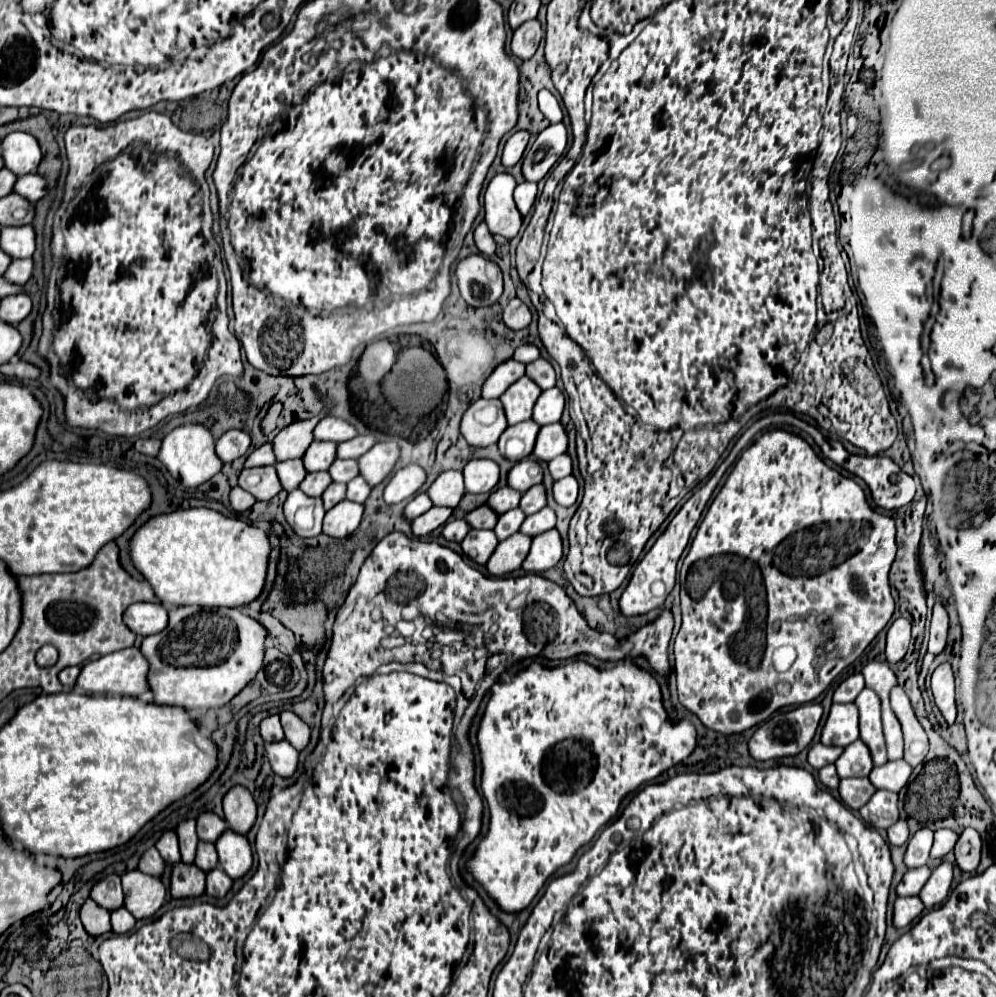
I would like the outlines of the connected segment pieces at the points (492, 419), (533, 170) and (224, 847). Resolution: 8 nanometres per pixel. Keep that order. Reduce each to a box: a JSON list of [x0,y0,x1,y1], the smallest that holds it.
[[461,398,507,448],[523,122,567,182],[215,828,253,878]]

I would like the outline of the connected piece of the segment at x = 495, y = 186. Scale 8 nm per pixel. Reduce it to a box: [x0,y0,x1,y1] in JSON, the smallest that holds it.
[485,174,521,238]

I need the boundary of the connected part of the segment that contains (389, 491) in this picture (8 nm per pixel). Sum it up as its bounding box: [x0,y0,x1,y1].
[383,464,425,506]

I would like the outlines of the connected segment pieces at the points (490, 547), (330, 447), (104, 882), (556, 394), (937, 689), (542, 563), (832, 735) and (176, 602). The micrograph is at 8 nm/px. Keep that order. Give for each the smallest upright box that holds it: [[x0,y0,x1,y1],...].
[[461,530,499,564],[303,442,335,472],[89,874,123,910],[533,388,565,426],[931,662,955,724],[523,528,563,574],[821,704,859,748],[129,508,271,606]]

